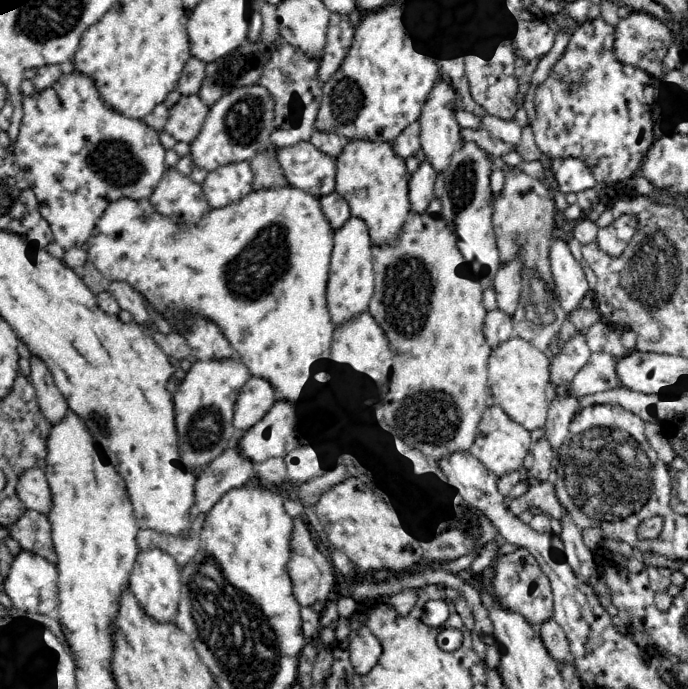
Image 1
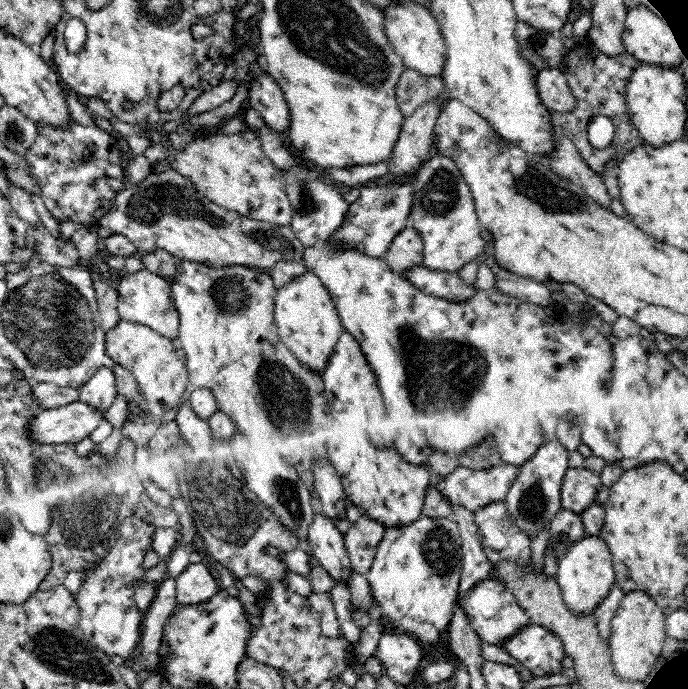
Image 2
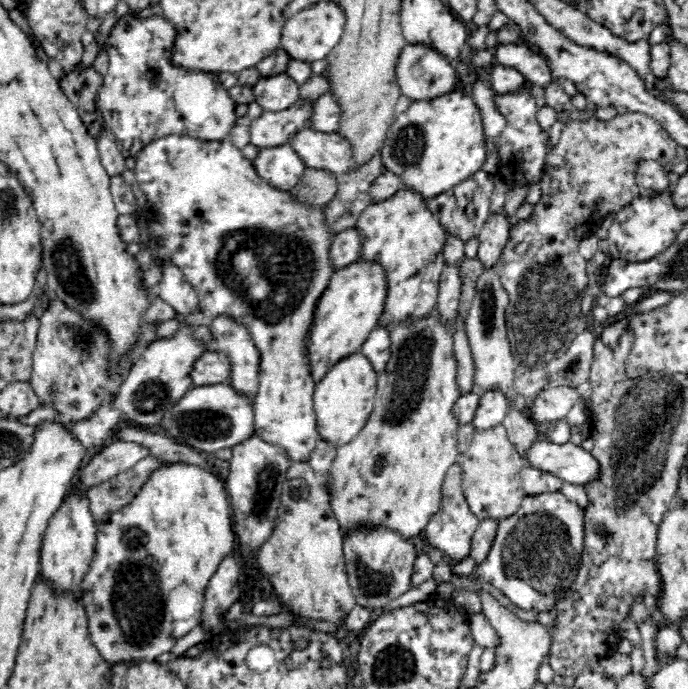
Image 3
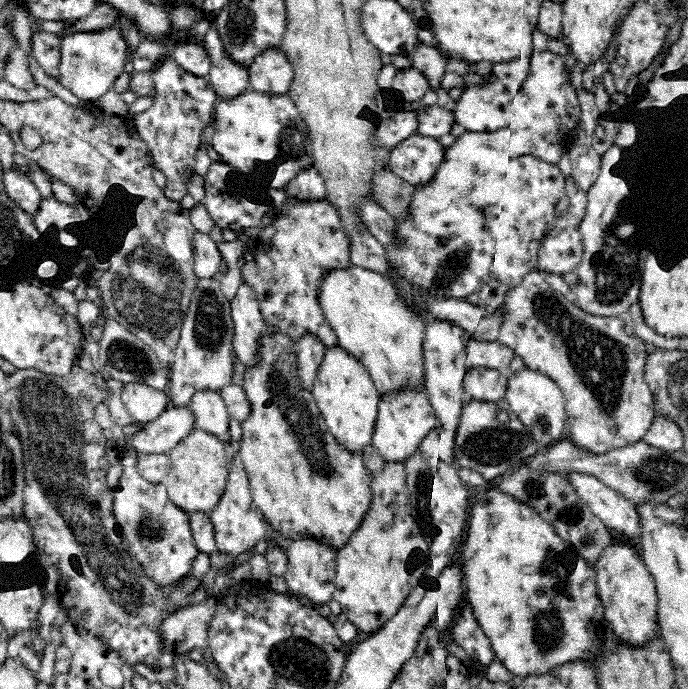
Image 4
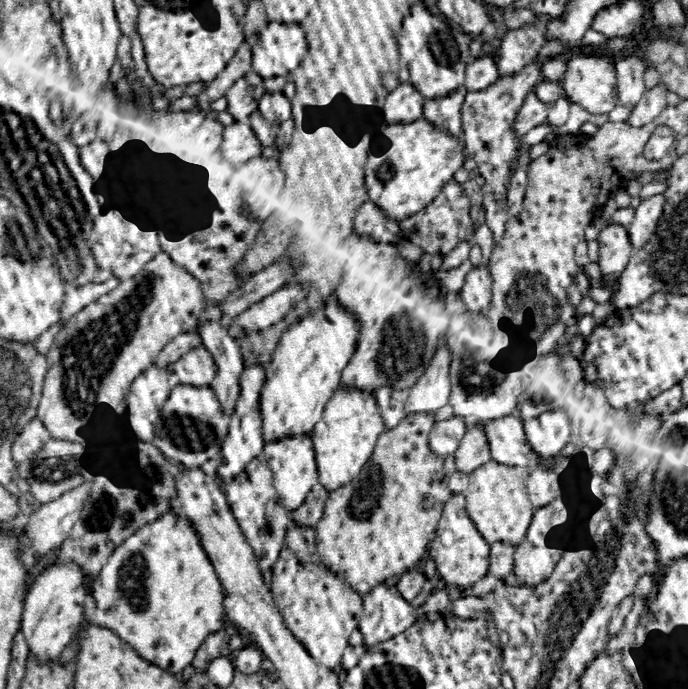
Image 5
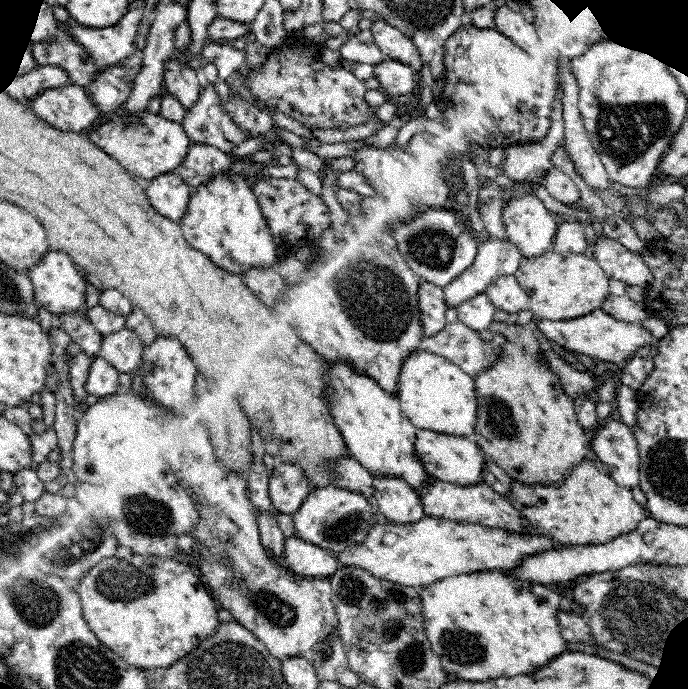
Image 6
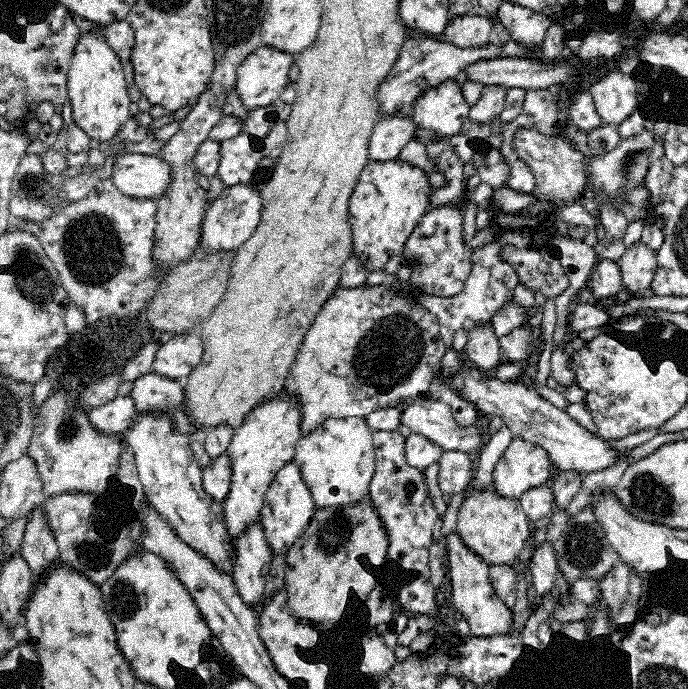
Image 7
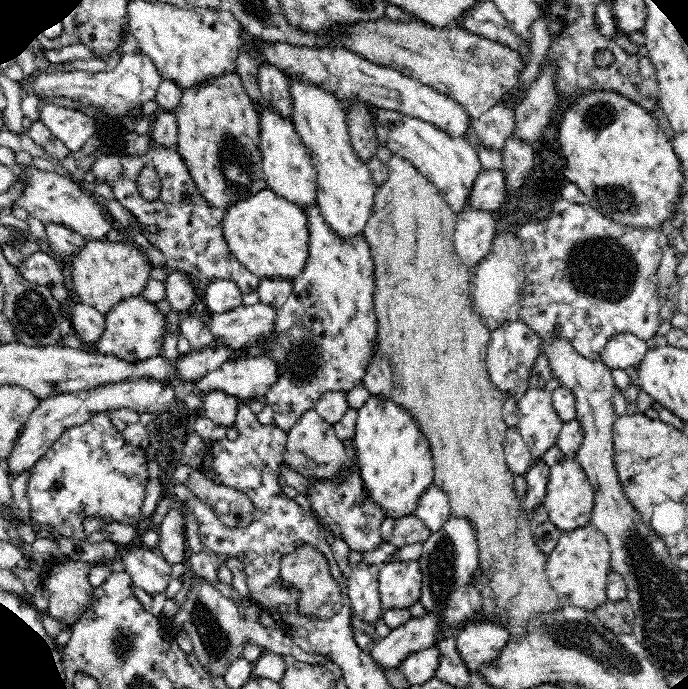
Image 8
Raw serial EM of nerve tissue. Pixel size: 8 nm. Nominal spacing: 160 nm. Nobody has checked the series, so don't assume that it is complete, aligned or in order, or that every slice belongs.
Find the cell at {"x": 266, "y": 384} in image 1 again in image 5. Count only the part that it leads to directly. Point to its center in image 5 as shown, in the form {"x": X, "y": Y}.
{"x": 197, "y": 368}

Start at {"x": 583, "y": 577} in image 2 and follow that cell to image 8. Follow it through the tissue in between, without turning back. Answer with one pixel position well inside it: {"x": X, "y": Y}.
{"x": 568, "y": 500}

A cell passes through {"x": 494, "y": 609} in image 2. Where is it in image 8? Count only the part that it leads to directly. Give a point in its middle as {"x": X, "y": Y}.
{"x": 432, "y": 509}

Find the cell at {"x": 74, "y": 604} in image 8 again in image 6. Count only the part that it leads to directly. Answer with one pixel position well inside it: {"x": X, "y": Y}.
{"x": 516, "y": 26}

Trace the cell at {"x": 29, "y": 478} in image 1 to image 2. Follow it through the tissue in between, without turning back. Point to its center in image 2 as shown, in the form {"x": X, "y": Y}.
{"x": 555, "y": 91}

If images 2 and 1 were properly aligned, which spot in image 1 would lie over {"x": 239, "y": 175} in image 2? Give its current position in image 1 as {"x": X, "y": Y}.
{"x": 372, "y": 539}

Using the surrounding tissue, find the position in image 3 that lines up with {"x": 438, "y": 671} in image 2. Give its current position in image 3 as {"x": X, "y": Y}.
{"x": 504, "y": 45}

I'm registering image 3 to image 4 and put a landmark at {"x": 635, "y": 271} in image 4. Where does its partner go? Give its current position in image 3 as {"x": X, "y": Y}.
{"x": 50, "y": 254}

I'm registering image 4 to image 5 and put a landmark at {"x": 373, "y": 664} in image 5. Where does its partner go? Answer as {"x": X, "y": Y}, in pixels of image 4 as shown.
{"x": 322, "y": 644}

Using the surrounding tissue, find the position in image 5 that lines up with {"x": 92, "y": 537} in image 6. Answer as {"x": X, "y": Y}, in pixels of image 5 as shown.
{"x": 56, "y": 213}

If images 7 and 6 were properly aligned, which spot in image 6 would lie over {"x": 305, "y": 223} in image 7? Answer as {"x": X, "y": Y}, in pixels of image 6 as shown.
{"x": 214, "y": 327}

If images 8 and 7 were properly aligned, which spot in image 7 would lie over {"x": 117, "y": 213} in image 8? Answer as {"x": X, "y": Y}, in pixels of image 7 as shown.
{"x": 448, "y": 586}

